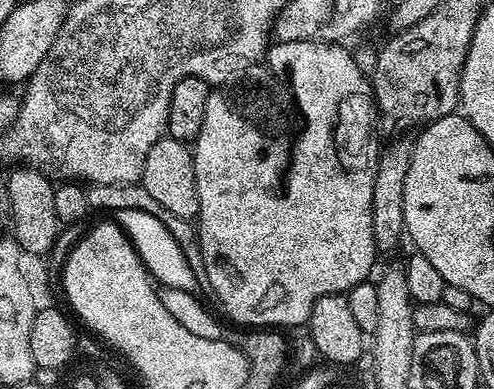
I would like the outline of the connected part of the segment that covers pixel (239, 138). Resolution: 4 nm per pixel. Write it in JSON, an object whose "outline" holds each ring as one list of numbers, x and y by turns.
{"outline":[[277,41,270,44,267,50,267,65,287,63,293,69,293,81,297,84,297,97,301,97,305,114,309,117,309,130,301,137,301,145,297,145,295,159,295,175,289,180,289,194,285,201,276,201,268,197,267,191,261,186,261,164,255,160,255,134,249,125,241,125,229,109,225,109,223,99,226,94,221,91,210,92,207,99,207,115,203,119,203,127,199,131,195,144,192,146,193,162,195,163,195,183,199,191,199,211,195,218,197,237,201,241,203,263,207,267,208,288,213,289,219,304,225,308,229,317,234,317,241,327,267,327,271,323,280,322,286,325,304,326,311,315,311,307,323,295,328,293,344,294,355,288,360,281,366,280,373,269,373,260,379,257,377,244,371,231,371,191,375,187,375,171,379,156,378,134,375,132,375,102,370,78,362,71,352,52,337,43,328,41]]}

